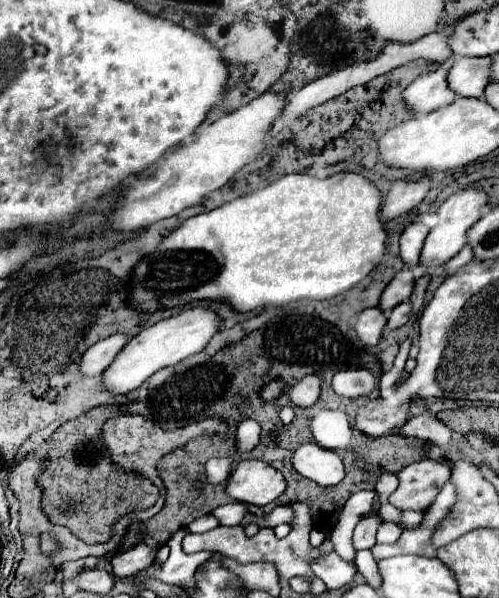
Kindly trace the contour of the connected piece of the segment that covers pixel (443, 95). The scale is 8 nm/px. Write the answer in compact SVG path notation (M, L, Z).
M455 58L445 60L445 64L441 64L437 70L429 72L429 74L421 74L413 84L409 84L405 88L403 98L405 98L407 106L415 112L413 118L425 116L425 114L433 112L435 108L439 110L457 98L455 92L451 92L451 88L447 88L447 68L451 68L453 62L455 62Z

